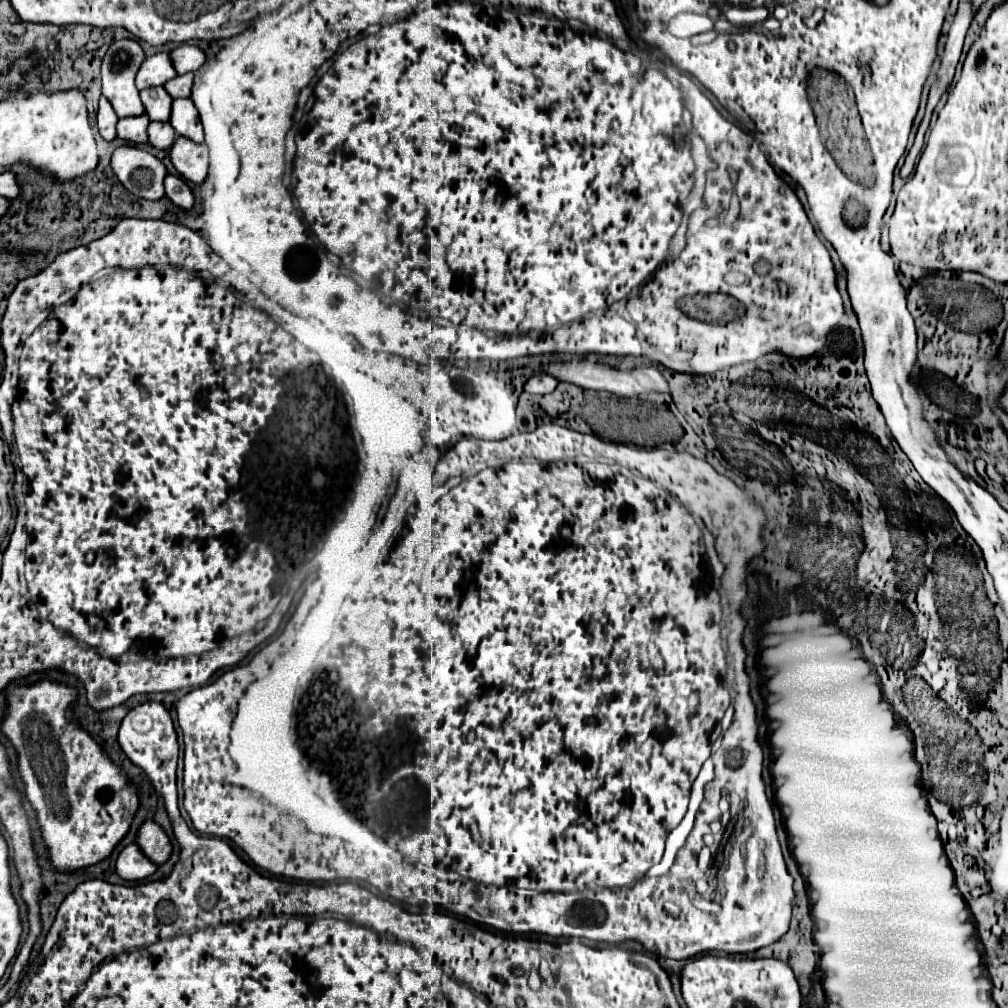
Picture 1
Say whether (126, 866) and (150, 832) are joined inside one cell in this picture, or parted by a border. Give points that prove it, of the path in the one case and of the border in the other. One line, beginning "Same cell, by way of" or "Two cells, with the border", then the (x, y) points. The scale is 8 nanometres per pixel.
Two cells, with the border (136, 843), (145, 853), (145, 856), (152, 863), (158, 865)

